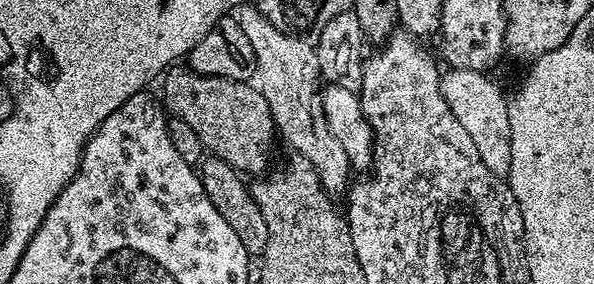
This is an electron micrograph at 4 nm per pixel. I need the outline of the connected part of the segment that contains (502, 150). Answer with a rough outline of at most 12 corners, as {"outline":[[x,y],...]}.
{"outline":[[485,72],[441,74],[448,107],[484,165],[507,176],[507,94]]}

